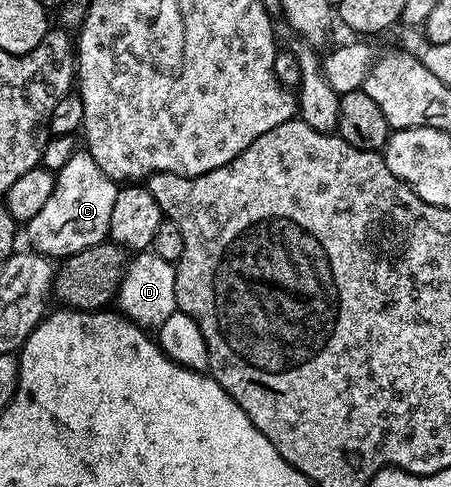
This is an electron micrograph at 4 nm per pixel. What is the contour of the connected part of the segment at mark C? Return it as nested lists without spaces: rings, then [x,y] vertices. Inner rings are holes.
[[[84,147],[77,148],[76,153],[70,157],[70,163],[66,163],[66,167],[62,167],[55,174],[54,195],[50,195],[50,200],[43,205],[42,211],[38,211],[38,215],[34,215],[34,219],[26,223],[29,241],[27,244],[35,252],[49,259],[63,259],[73,257],[86,247],[94,247],[108,237],[110,214],[114,211],[114,199],[118,185],[104,174],[102,167],[98,167],[98,163],[94,163],[94,159]]]

